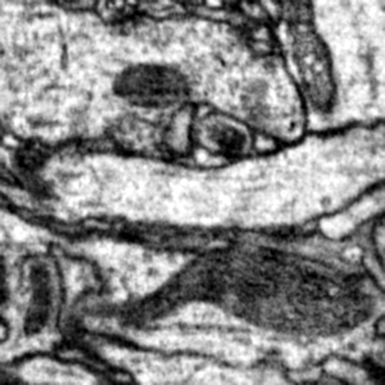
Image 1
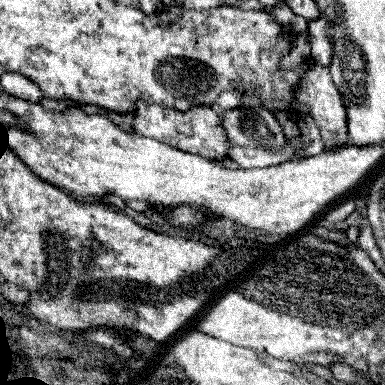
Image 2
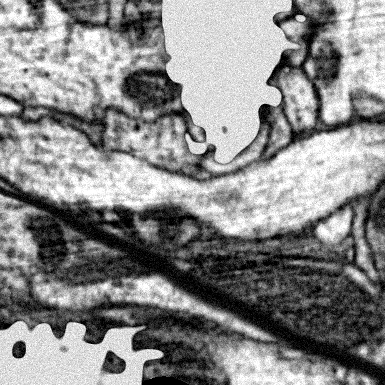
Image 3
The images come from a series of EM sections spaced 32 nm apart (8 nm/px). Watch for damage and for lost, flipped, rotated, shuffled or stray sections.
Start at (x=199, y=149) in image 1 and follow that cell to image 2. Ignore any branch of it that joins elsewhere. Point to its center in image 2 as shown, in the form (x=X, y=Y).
(x=247, y=158)

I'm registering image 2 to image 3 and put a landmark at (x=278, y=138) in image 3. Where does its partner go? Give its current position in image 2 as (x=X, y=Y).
(x=311, y=145)

